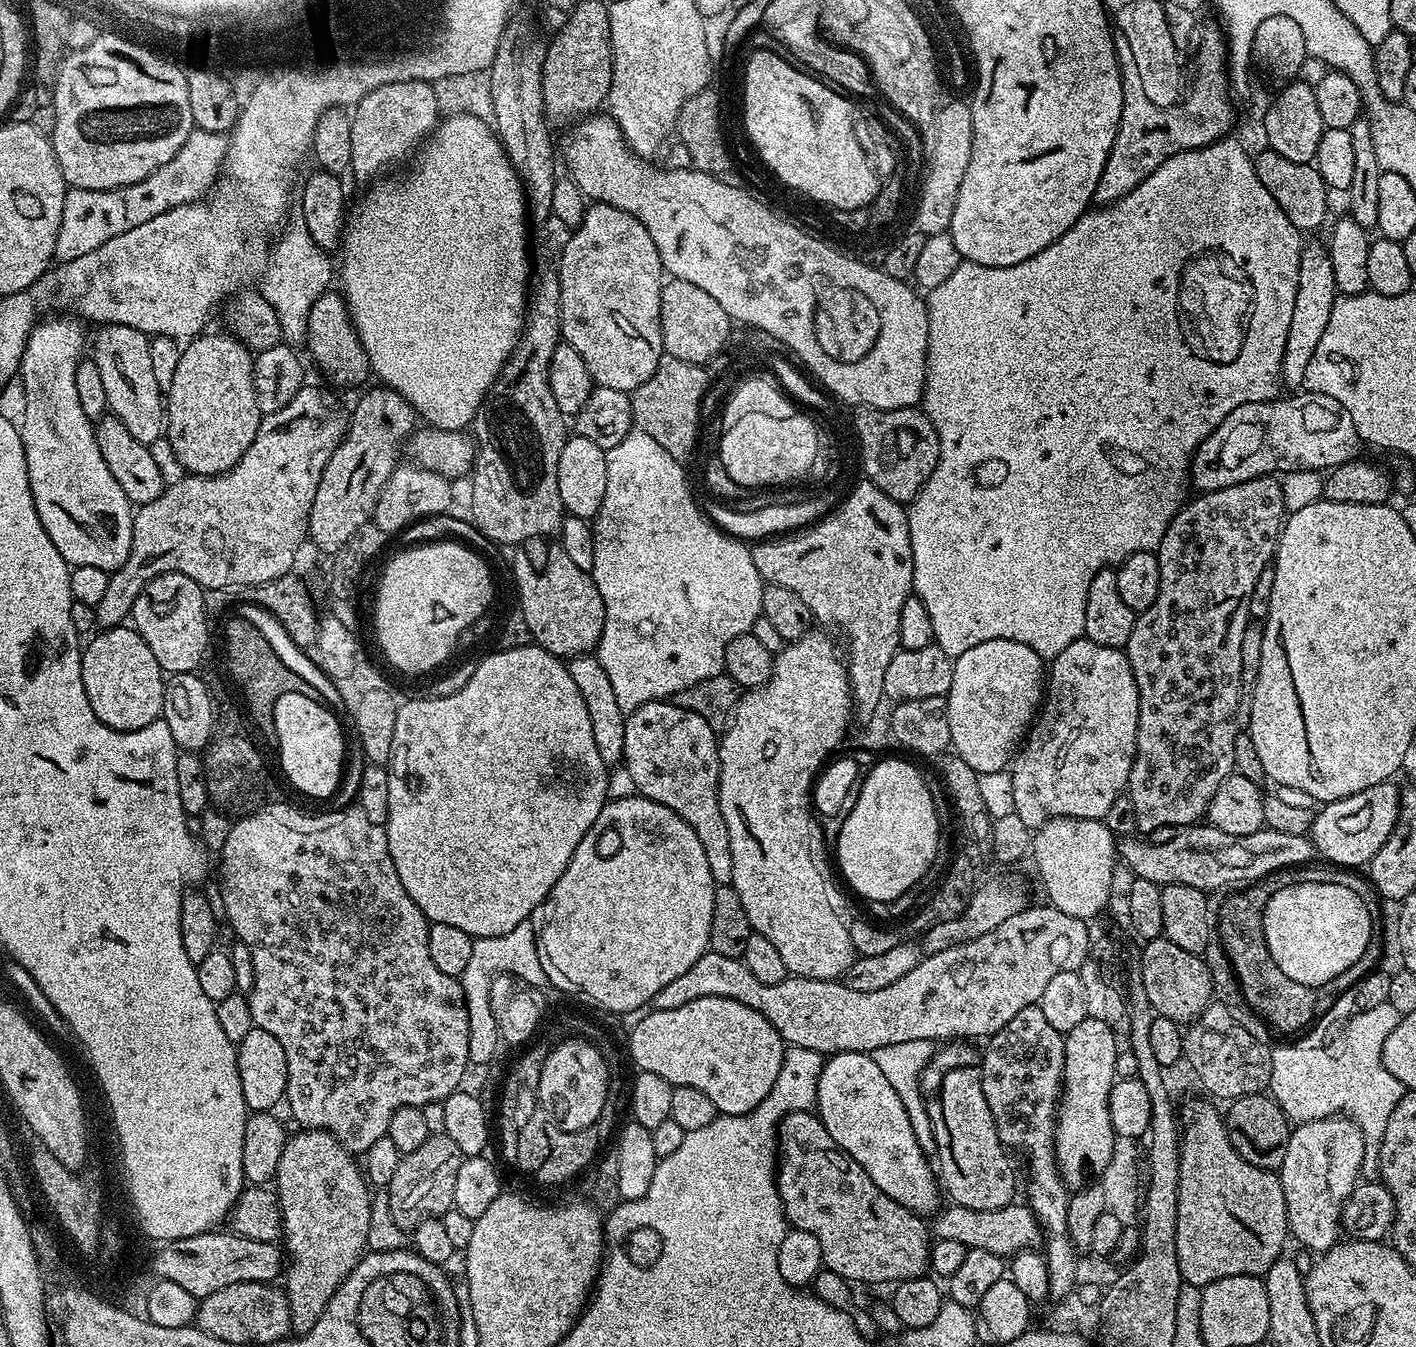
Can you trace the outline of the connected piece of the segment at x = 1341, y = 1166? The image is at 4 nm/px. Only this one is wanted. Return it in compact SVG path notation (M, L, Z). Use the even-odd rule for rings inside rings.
M1343 1114L1318 1118L1305 1124L1295 1125L1289 1134L1288 1145L1283 1150L1285 1157L1278 1167L1278 1175L1282 1182L1282 1194L1286 1198L1288 1231L1291 1239L1297 1240L1301 1249L1312 1254L1329 1252L1333 1246L1341 1243L1342 1210L1361 1179L1360 1167L1364 1157L1362 1130L1352 1119Z

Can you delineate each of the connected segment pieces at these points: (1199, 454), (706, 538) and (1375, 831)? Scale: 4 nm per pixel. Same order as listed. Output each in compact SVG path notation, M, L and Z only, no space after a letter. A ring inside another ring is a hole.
M1307 390L1288 394L1288 397L1262 402L1250 402L1230 410L1220 425L1197 446L1192 458L1190 484L1197 493L1213 492L1238 482L1250 482L1259 476L1276 476L1289 472L1320 472L1342 466L1361 455L1362 441L1354 430L1354 418L1346 414L1346 406L1326 394Z
M633 426L630 434L626 434L626 438L622 438L622 442L618 442L618 446L614 446L606 452L606 498L602 498L602 506L599 514L594 518L592 524L592 533L594 534L594 566L592 567L592 580L598 586L598 594L602 594L602 602L604 603L604 629L602 630L602 638L596 645L595 655L599 656L602 666L606 666L606 675L610 678L610 683L614 686L614 695L618 697L618 706L622 706L622 710L627 714L634 711L638 706L642 706L651 700L668 700L674 694L678 694L682 690L686 690L690 686L694 686L698 682L706 682L710 678L721 675L724 672L724 651L728 649L728 643L736 640L742 634L751 632L756 625L756 620L762 614L762 594L764 593L765 582L758 574L758 566L754 566L754 558L752 557L751 547L745 541L729 536L722 529L716 527L711 520L702 511L701 505L696 504L696 500L692 497L692 492L688 489L688 476L684 473L685 465L679 460L670 458L670 454L666 454L666 450L662 450L662 446L658 446L658 442L654 442L654 438L650 438L650 434L646 434L641 428Z
M1395 783L1370 786L1370 790L1362 790L1358 794L1350 794L1350 798L1329 800L1323 805L1321 812L1312 817L1310 839L1317 853L1325 856L1332 866L1343 866L1348 870L1356 870L1367 865L1369 860L1378 854L1378 846L1390 838L1390 830L1400 817L1400 788Z

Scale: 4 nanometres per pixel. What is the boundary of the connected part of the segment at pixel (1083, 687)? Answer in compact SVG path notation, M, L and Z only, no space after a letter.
M1081 638L1070 642L1062 654L1051 657L1042 707L1010 764L1014 812L1028 828L1037 830L1048 820L1062 816L1103 821L1110 806L1114 806L1119 796L1125 795L1128 787L1128 775L1136 753L1139 701L1134 670L1130 670L1124 648L1098 646L1098 642Z

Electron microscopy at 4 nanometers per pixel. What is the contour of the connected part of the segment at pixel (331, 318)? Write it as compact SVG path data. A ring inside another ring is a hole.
M326 291L315 300L307 320L305 341L317 366L333 381L330 381L333 385L354 386L371 375L369 356L358 338L348 305L339 291Z

